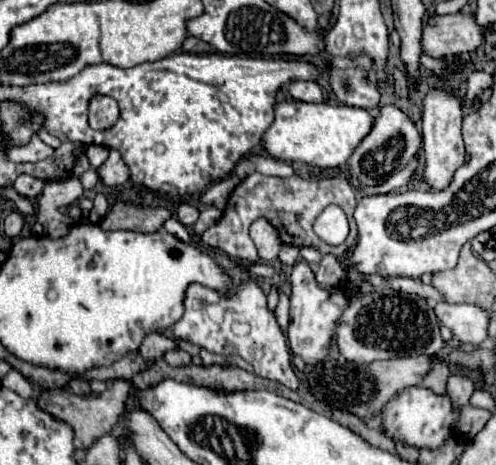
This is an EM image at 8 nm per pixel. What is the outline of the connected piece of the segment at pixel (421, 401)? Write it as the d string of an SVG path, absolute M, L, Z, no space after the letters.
M407 387L403 393L393 397L385 405L381 413L381 425L385 429L385 435L393 441L409 443L411 447L417 447L417 449L423 449L423 447L435 449L443 445L445 439L457 433L457 417L459 417L459 411L453 409L449 395L441 397L431 393L429 389Z

